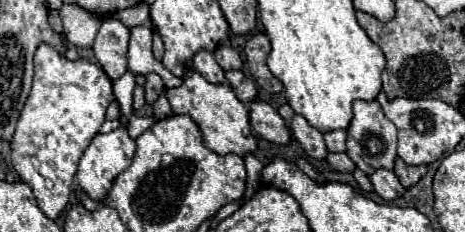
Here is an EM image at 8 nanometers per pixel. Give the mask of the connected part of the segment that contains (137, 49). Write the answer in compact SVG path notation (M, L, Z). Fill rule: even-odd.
M137 25L131 29L131 39L129 39L129 71L135 75L147 75L147 73L159 73L165 87L173 89L179 87L183 81L175 75L171 75L161 61L157 61L151 53L151 29L145 25Z

